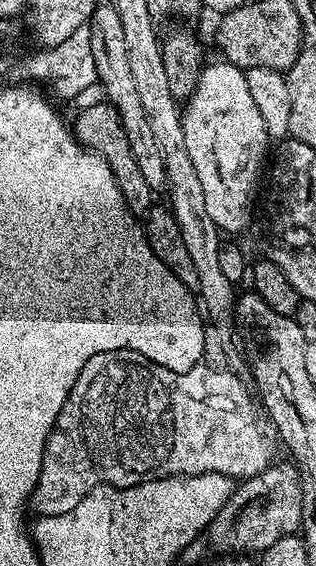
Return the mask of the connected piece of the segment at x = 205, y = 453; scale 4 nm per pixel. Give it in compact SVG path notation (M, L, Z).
M133 349L91 355L79 371L67 401L55 419L51 435L45 441L41 474L33 487L31 509L33 505L37 517L67 515L79 499L98 485L126 489L160 477L194 473L222 473L234 479L259 475L274 464L275 457L272 443L261 430L262 418L247 385L246 389L233 371L210 369L204 363L191 367L191 371L176 373L148 361Z

